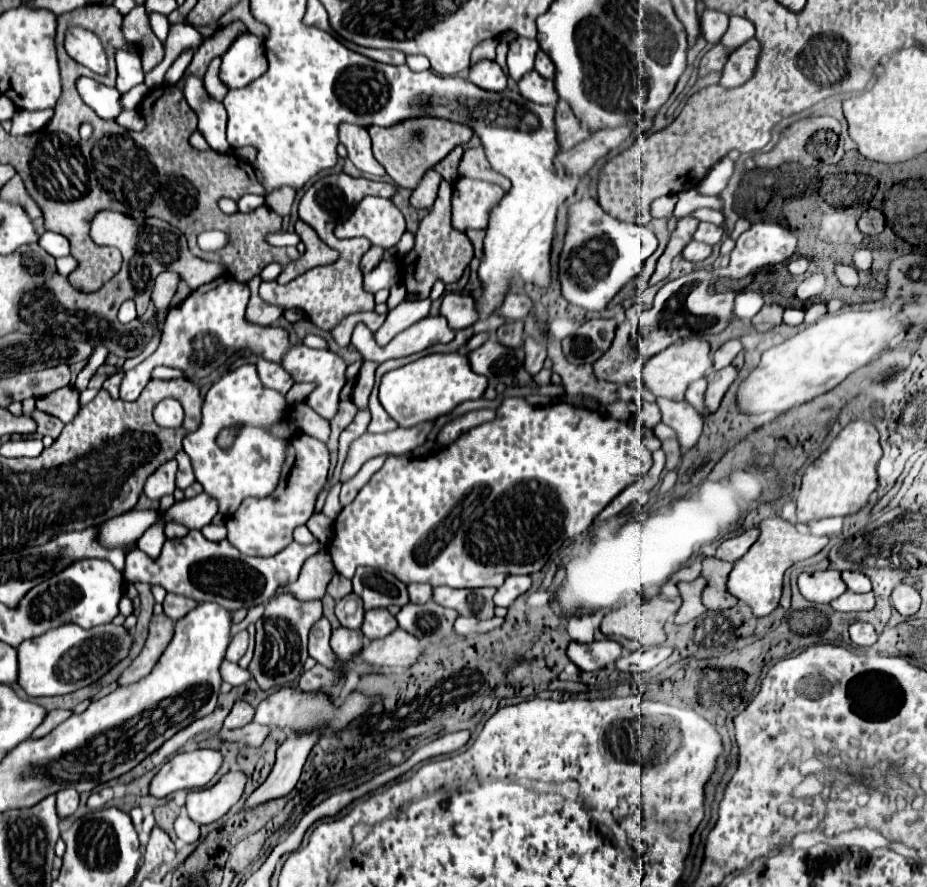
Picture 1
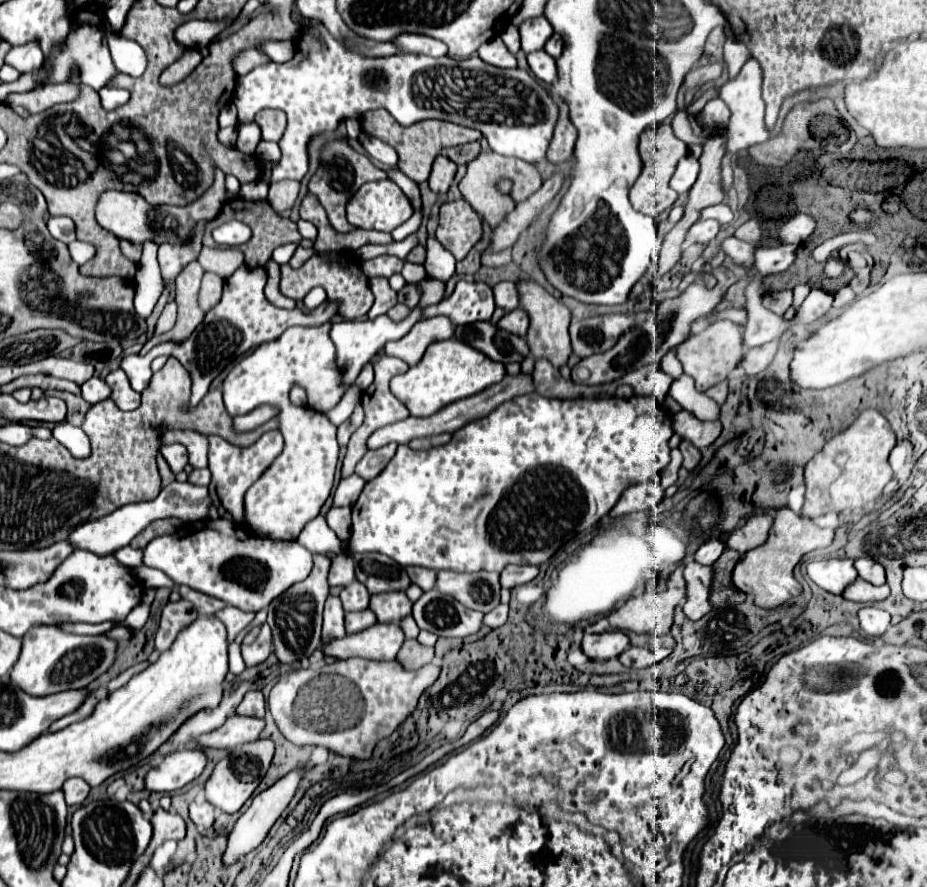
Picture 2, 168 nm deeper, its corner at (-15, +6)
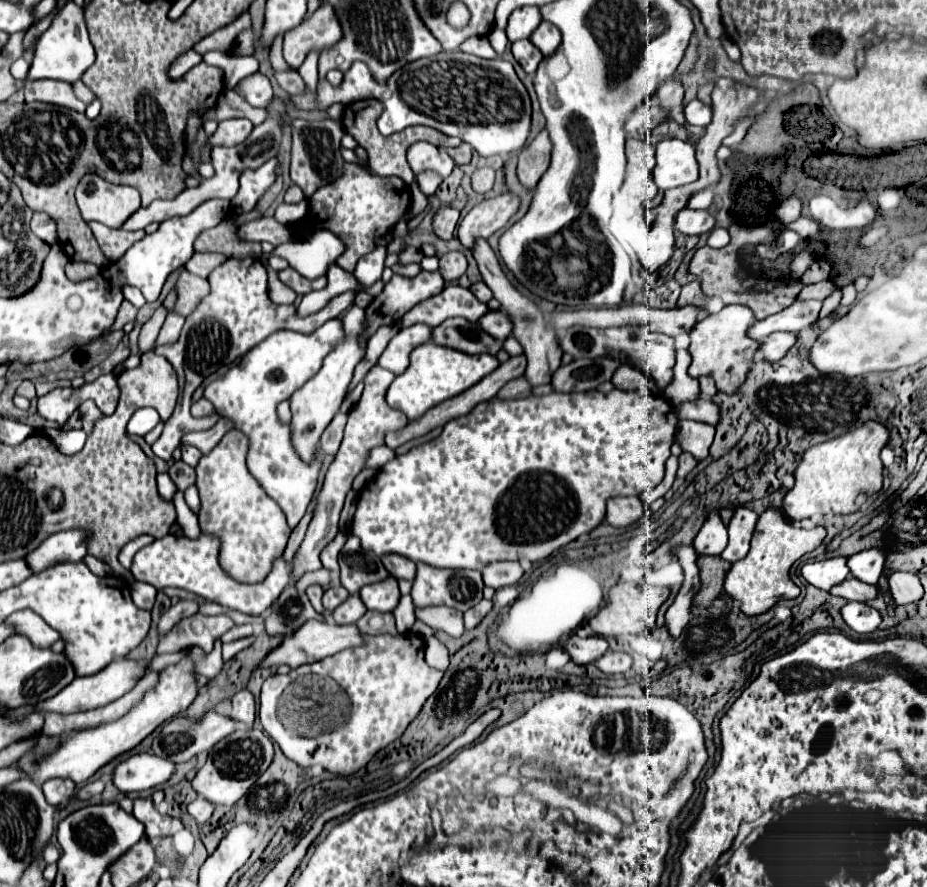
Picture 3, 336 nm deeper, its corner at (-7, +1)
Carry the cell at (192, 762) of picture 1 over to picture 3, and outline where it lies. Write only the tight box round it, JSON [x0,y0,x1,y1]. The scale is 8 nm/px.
[113,753,175,791]

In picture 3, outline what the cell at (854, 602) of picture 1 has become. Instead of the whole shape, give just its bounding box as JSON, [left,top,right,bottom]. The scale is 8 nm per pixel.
[829,577,877,603]

